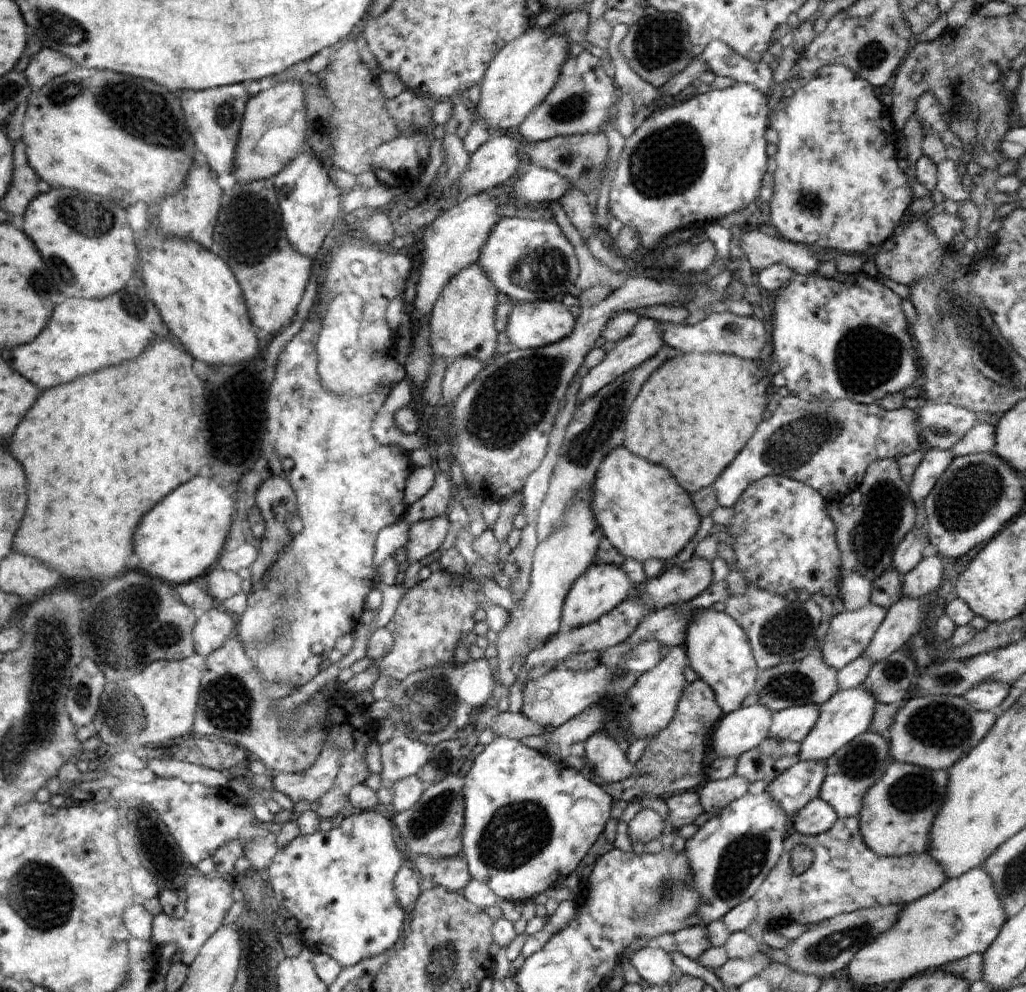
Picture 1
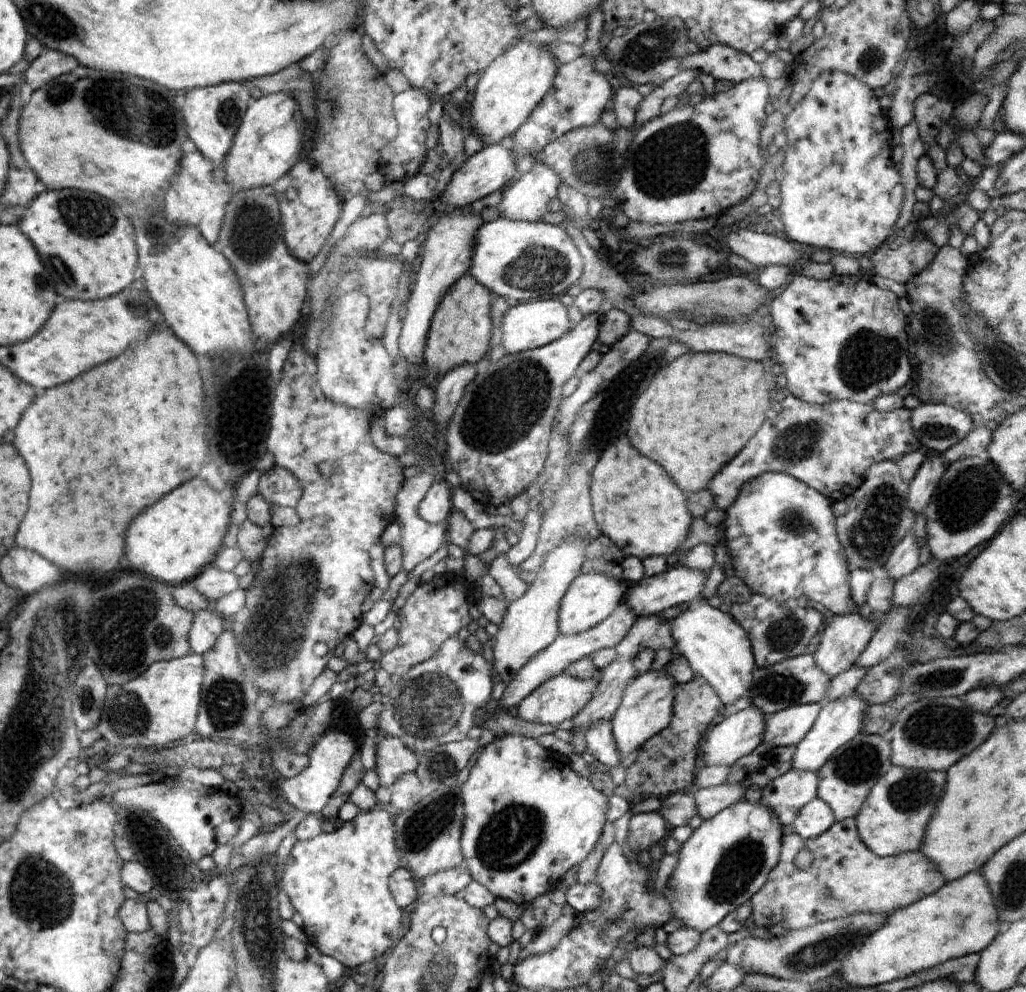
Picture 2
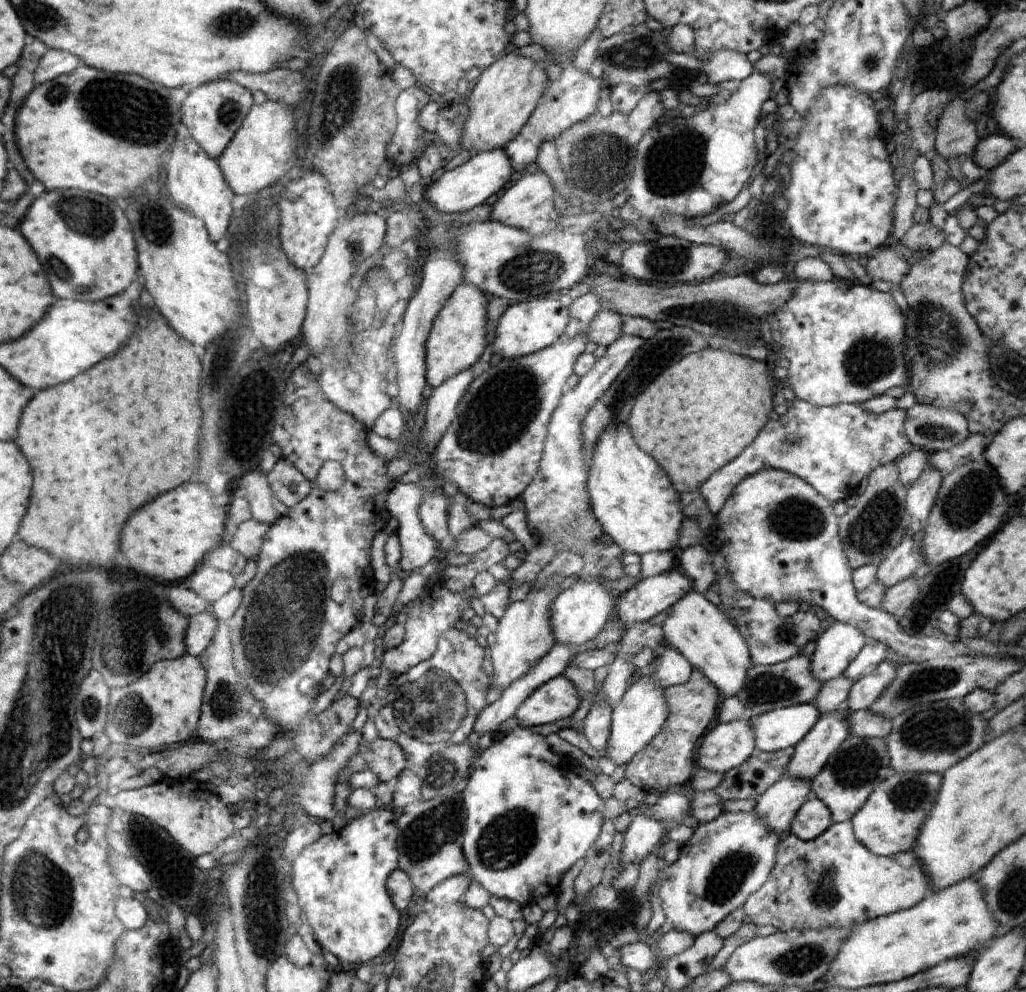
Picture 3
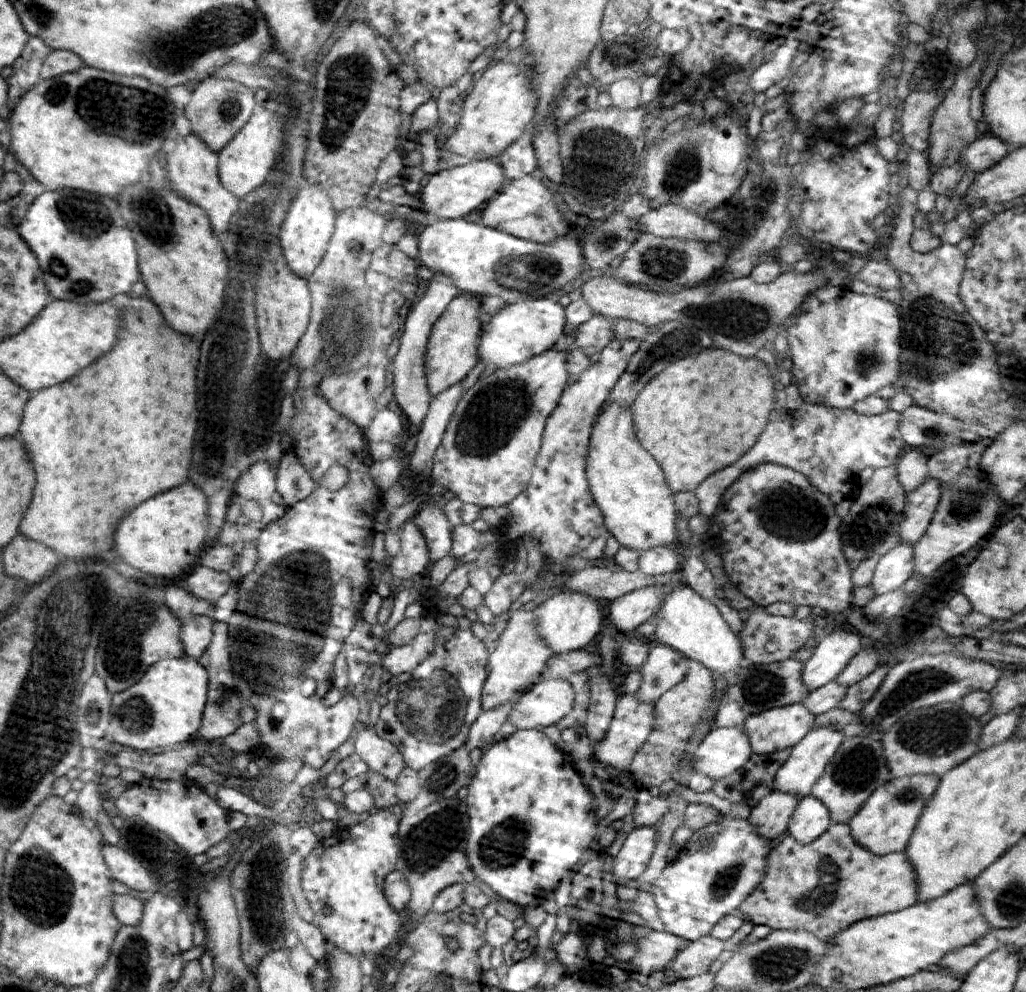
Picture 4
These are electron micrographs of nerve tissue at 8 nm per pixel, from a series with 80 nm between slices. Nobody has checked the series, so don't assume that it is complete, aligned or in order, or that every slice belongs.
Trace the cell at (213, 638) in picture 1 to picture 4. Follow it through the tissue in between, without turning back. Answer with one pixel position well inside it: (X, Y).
(197, 634)

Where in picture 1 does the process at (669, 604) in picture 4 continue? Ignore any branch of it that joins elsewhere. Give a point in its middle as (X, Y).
(718, 651)

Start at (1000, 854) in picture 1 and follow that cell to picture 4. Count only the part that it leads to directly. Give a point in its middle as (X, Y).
(1011, 891)

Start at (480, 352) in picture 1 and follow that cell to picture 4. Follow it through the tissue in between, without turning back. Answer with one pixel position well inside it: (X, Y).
(452, 353)

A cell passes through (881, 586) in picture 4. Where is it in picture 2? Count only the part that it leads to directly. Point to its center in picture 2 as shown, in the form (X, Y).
(904, 560)

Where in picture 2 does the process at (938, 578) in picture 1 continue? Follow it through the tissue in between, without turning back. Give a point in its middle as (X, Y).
(908, 591)

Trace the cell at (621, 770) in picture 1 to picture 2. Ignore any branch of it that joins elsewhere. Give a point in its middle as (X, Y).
(601, 748)

